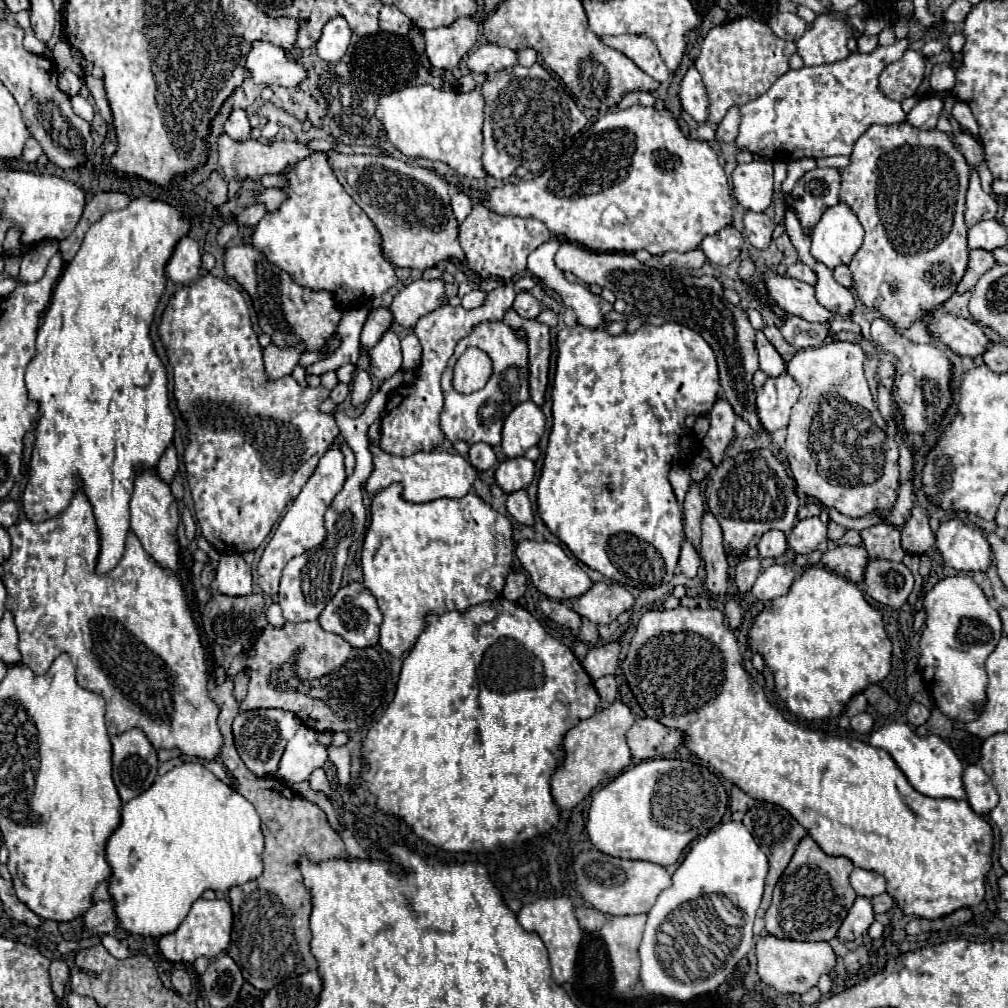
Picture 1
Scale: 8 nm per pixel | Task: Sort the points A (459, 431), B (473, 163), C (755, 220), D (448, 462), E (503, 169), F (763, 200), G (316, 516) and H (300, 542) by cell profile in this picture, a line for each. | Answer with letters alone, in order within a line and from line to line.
A
B
C
D
E
F
G H

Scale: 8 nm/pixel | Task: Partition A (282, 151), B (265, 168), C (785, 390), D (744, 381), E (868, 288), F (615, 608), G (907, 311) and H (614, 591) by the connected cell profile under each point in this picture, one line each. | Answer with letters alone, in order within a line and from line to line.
A B
C
D
E G
F H

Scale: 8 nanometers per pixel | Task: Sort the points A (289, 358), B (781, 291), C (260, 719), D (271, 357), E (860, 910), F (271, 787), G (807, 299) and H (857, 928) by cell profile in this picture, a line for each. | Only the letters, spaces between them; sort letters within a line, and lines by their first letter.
A D
B G
C
E H
F

